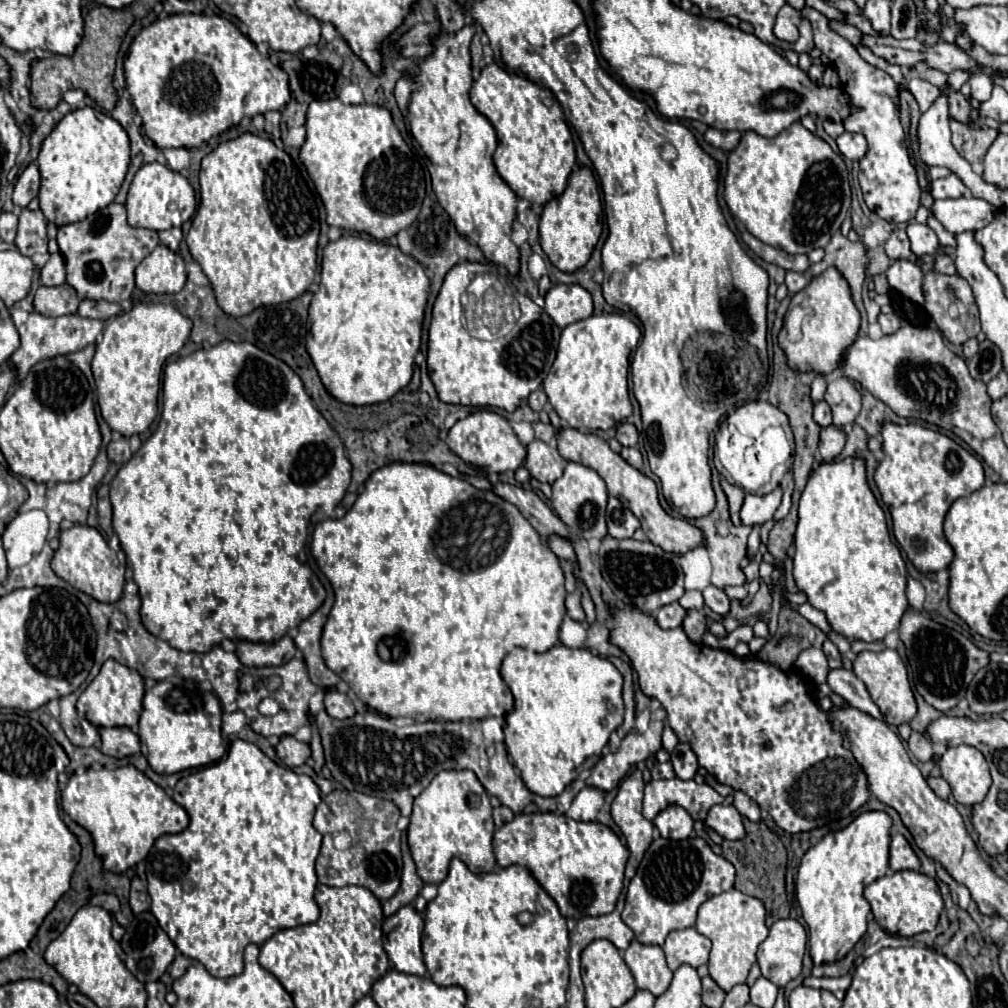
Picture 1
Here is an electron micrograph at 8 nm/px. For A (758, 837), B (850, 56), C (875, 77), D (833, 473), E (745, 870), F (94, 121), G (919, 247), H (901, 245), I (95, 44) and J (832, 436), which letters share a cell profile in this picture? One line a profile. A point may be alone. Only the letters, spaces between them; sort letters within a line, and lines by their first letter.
A E
B C
D
F
G
H
I
J

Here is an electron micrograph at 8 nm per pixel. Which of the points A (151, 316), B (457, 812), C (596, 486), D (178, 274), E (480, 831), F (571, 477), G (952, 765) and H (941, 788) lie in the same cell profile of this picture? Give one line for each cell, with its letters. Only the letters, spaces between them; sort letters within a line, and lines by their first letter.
A
B E
C F
D
G
H

